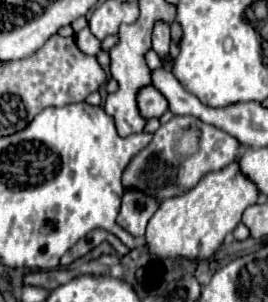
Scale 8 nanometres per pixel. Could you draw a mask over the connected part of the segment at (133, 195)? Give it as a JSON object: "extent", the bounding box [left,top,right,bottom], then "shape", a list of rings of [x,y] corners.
{"extent":[116,190,158,236],"shape":[[[126,190],[122,196],[122,208],[116,218],[116,224],[120,224],[132,236],[144,236],[146,224],[156,212],[156,208],[158,208],[158,200],[152,200],[142,192]]]}

